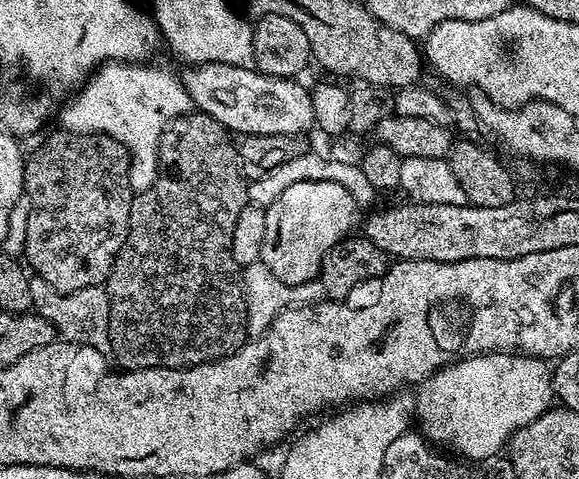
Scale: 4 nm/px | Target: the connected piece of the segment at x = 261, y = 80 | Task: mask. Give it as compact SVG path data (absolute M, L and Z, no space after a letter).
M231 63L200 64L188 67L187 70L187 73L182 73L181 79L192 105L198 111L217 118L217 122L221 122L221 126L225 126L227 131L232 134L238 134L240 137L260 136L261 134L285 134L286 136L302 137L303 131L314 125L315 115L313 114L310 91L306 87L303 89L298 84L300 82L298 79L286 80L285 78L266 76L264 72L258 71L254 67Z

